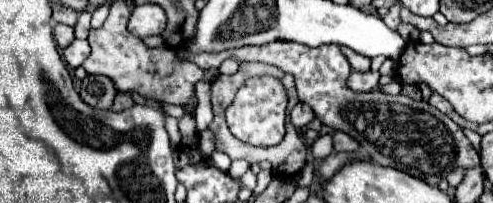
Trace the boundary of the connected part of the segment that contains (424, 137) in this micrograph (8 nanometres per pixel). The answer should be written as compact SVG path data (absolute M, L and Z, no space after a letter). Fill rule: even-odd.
M273 41L267 45L249 45L249 47L239 47L239 49L227 49L227 51L219 51L219 53L187 53L185 49L177 51L177 57L189 59L195 65L199 65L201 69L217 69L225 59L233 57L237 61L261 61L261 63L271 63L281 67L283 71L293 71L295 81L297 81L297 93L299 93L299 101L309 105L315 113L315 117L319 117L319 121L335 131L343 131L347 135L351 135L355 141L359 141L361 151L367 153L371 157L371 161L383 165L383 167L393 167L399 171L405 171L417 179L423 179L429 185L437 185L441 179L445 179L455 167L473 167L477 165L477 151L475 147L469 143L469 139L465 137L465 133L461 131L461 127L457 123L453 123L445 113L441 113L439 109L433 109L427 101L413 101L411 97L405 95L387 95L383 91L369 91L369 93L359 93L347 87L347 78L352 69L347 61L347 57L341 53L339 45L321 45L321 47L307 47L307 45L299 45L299 43L291 43L291 41Z

